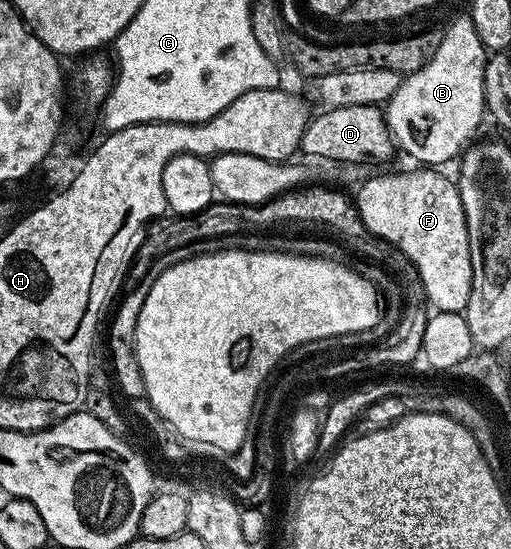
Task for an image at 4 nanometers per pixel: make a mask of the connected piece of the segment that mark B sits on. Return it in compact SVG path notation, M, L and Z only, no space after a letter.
M468 16L458 18L450 27L442 30L442 39L440 40L440 48L436 48L434 58L428 60L428 64L424 64L424 68L420 68L415 74L407 74L403 77L400 88L396 88L396 92L384 104L384 113L386 115L386 126L390 129L390 135L394 137L394 145L399 151L402 150L410 158L415 158L415 163L421 164L426 168L442 168L445 162L450 162L459 157L475 141L474 133L478 130L478 125L482 122L482 116L487 113L486 102L484 96L484 68L488 57L488 52L484 48L484 44L480 44L480 36L476 36L476 24L472 24L472 20Z

